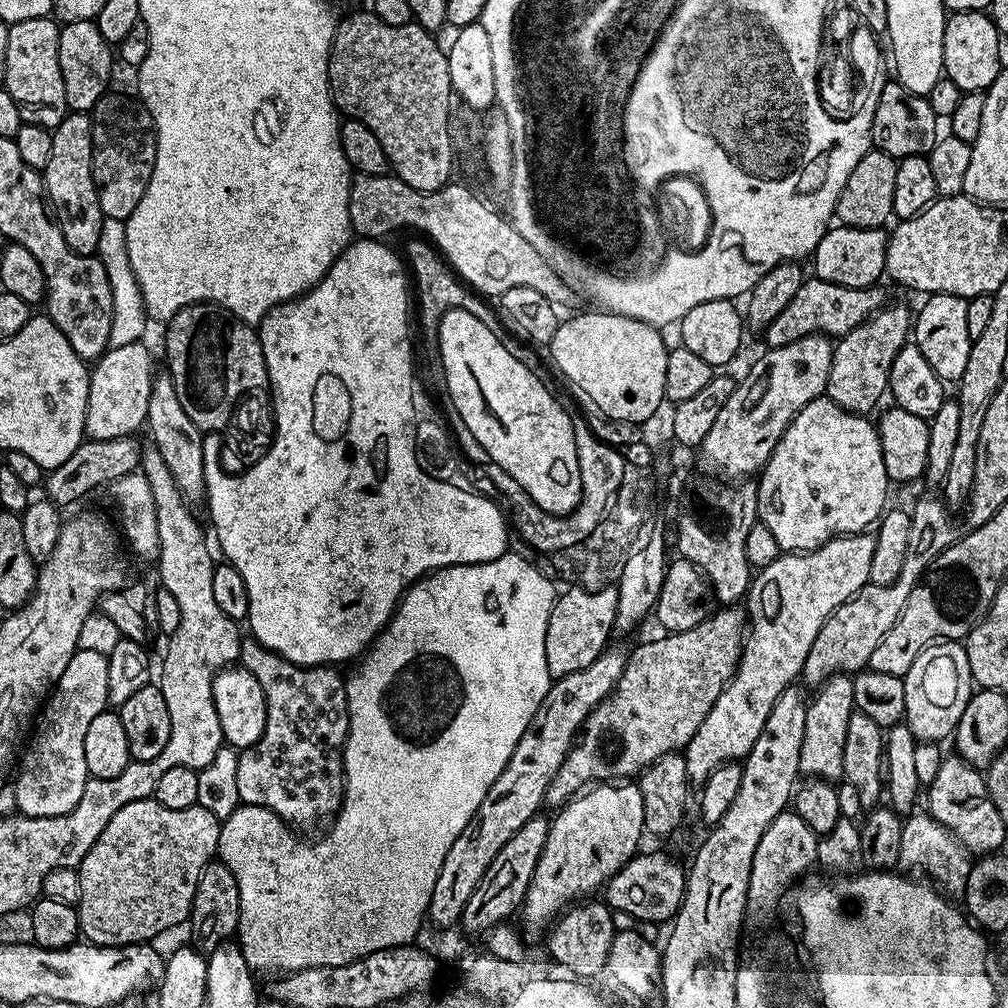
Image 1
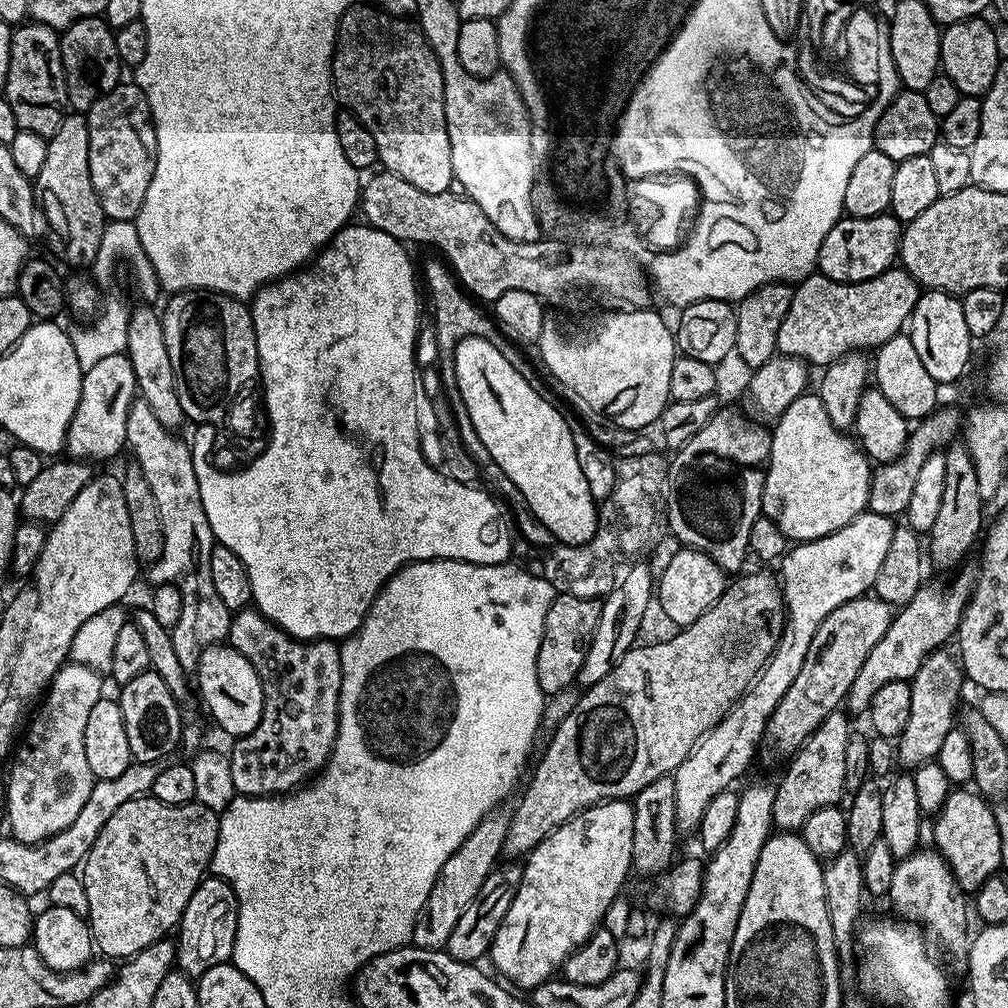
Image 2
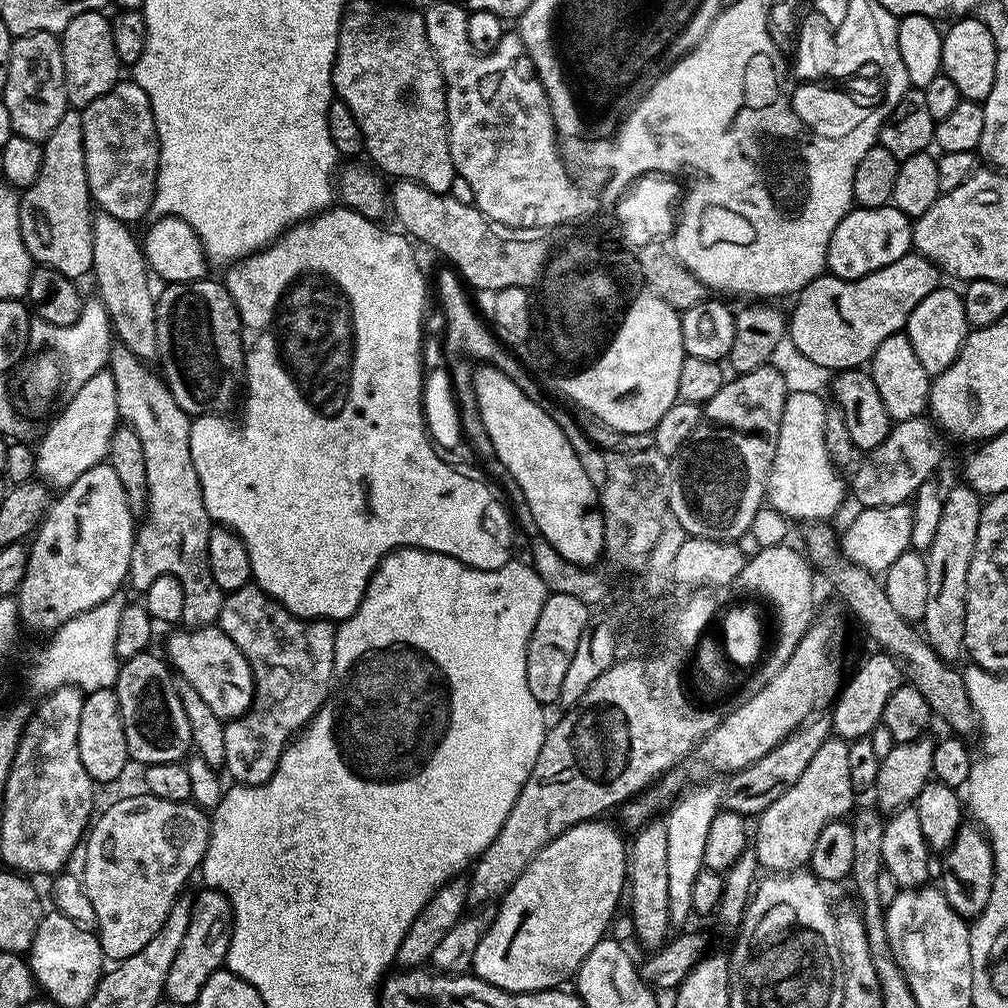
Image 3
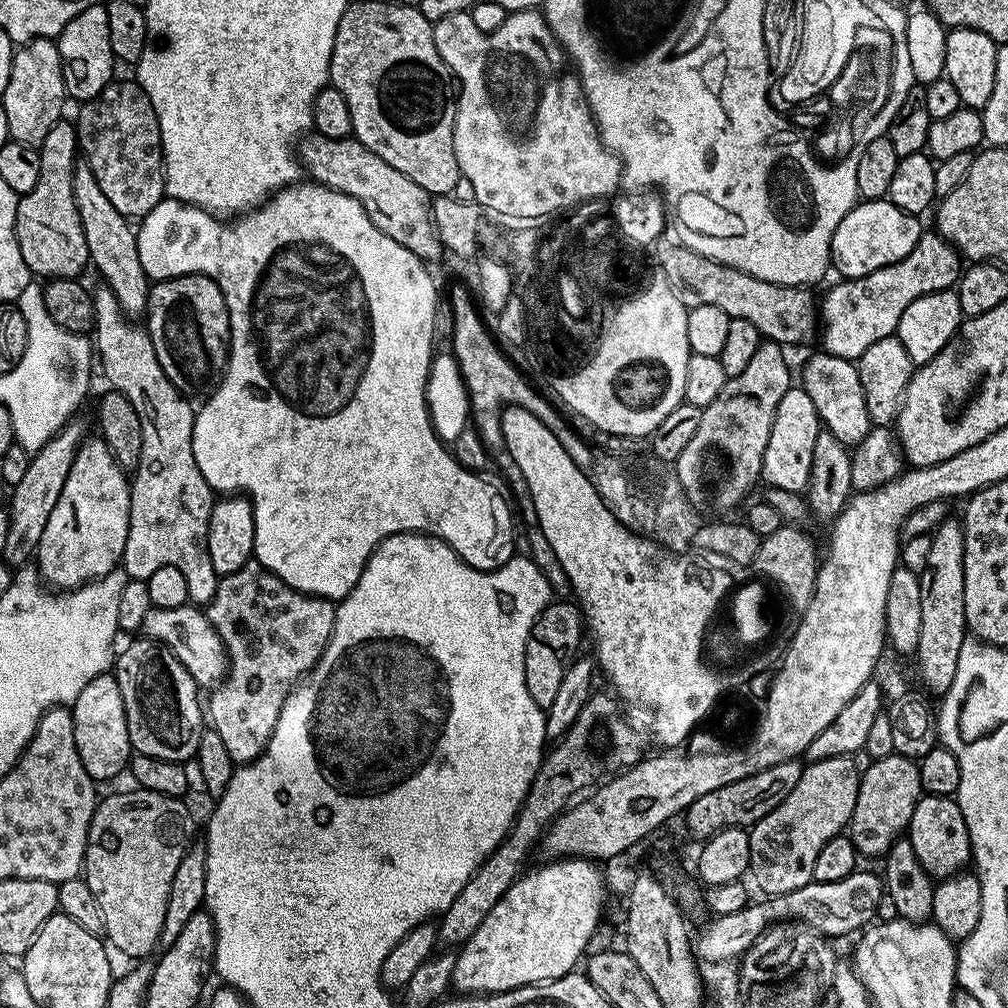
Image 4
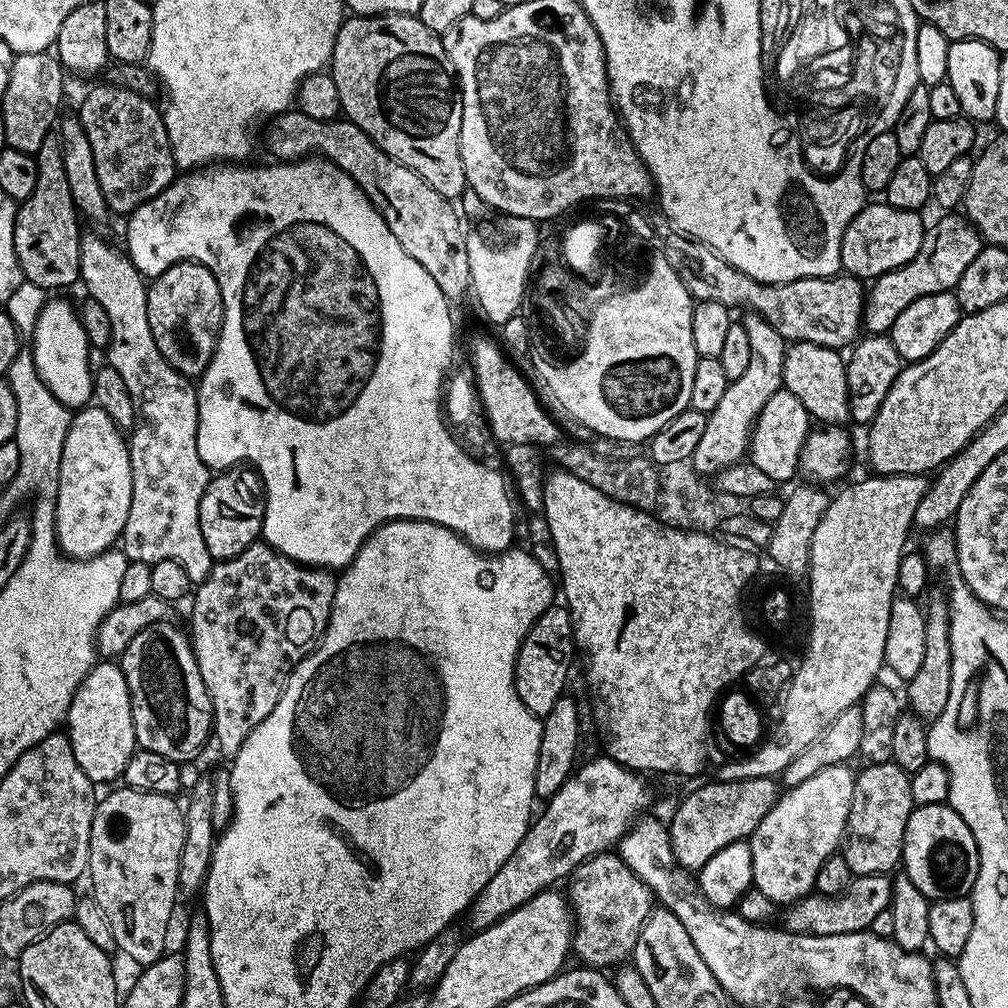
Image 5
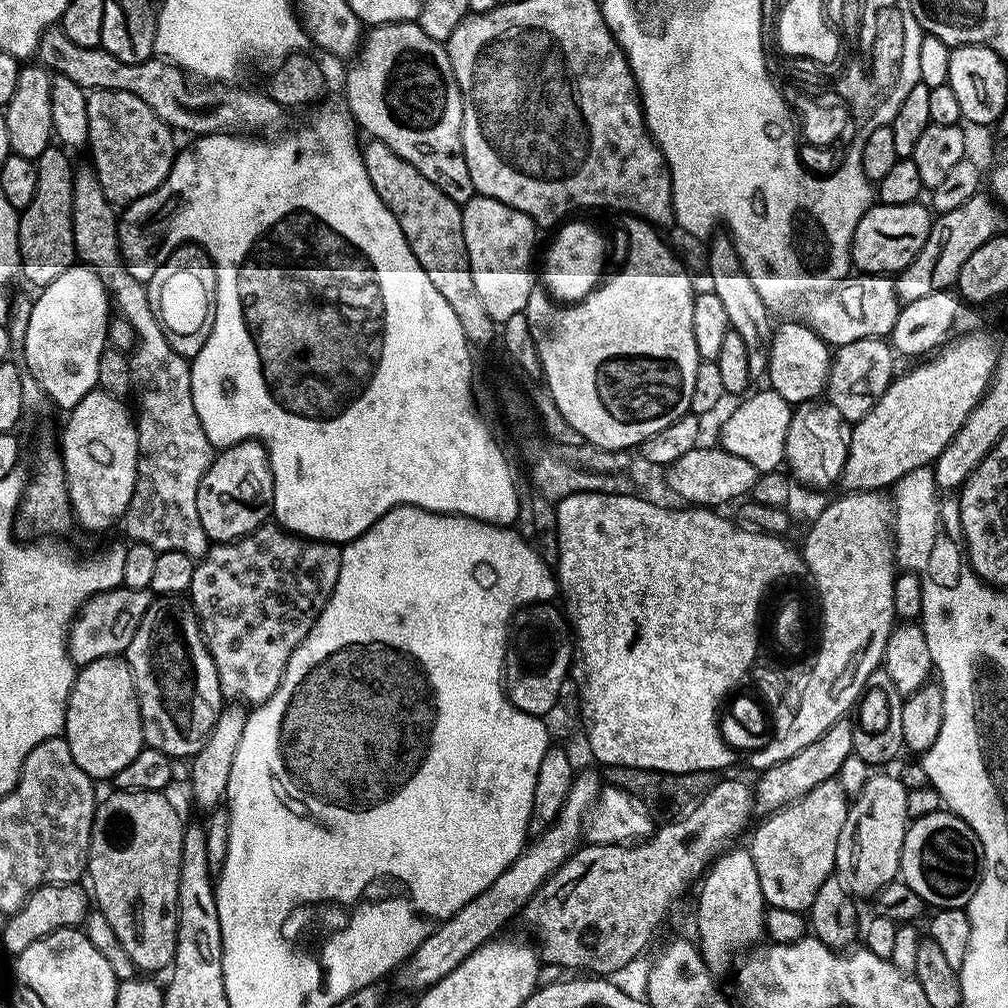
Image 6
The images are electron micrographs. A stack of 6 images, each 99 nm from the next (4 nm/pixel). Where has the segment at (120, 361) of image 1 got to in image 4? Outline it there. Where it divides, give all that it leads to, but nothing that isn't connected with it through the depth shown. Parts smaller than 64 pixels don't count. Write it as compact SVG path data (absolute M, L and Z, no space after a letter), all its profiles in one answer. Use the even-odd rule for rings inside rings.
M73 418L44 449L29 459L22 482L18 482L11 489L12 521L10 534L6 538L6 550L2 554L3 563L9 566L24 566L35 557L36 547L42 538L42 530L46 530L46 522L50 522L50 514L58 502L58 494L62 494L62 486L66 486L66 474L70 474L70 466L74 466L76 451L85 439L83 422L80 418Z

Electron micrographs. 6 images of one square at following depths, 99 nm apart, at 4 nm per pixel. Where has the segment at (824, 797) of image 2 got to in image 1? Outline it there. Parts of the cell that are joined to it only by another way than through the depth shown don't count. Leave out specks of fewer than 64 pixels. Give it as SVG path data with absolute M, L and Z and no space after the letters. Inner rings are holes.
M837 674L815 689L816 697L807 701L806 730L802 734L800 771L805 777L836 782L843 777L842 746L846 746L846 726L856 711L854 682L848 674Z

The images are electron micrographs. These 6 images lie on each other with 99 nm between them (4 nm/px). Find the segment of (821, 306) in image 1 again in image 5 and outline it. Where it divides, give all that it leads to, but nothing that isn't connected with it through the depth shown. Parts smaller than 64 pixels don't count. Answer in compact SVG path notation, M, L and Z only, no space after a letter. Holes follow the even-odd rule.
M944 214L937 224L927 225L922 246L918 246L918 254L910 258L902 266L890 270L886 274L871 281L864 301L862 324L869 333L884 334L894 326L898 314L910 306L918 298L926 294L951 292L955 289L958 278L966 271L966 266L978 258L982 247L982 237L973 224L960 214Z

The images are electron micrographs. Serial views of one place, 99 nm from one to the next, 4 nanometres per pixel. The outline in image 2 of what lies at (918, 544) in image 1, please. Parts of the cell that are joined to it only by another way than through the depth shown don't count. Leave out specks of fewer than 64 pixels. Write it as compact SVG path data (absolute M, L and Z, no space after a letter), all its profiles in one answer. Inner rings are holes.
M865 594L850 602L842 602L838 610L830 610L830 614L826 614L822 626L818 626L810 642L810 650L806 650L806 659L802 661L802 670L798 670L798 678L790 682L790 690L782 694L782 702L778 702L766 726L762 747L758 752L761 761L783 761L795 756L812 732L826 722L829 714L847 701L850 686L854 686L854 678L858 678L858 670L862 670L862 662L866 662L866 657L881 640L882 634L886 634L893 615L893 605L875 594Z

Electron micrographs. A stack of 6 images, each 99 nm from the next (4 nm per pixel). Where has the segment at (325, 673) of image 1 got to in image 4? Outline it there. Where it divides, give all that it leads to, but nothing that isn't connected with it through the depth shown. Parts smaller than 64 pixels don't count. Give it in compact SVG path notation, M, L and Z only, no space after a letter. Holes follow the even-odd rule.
M250 562L242 566L242 570L217 579L216 593L207 604L206 611L208 621L214 630L218 630L218 638L222 638L228 652L228 674L211 693L213 696L209 700L207 697L206 716L211 728L221 736L234 763L237 766L251 764L266 750L286 698L323 656L334 630L336 604L320 596L308 596L305 592L294 590L270 570Z

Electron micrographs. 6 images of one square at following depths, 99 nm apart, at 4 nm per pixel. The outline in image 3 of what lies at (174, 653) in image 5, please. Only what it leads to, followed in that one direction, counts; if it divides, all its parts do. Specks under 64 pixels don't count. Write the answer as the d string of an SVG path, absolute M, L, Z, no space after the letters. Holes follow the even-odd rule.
M149 650L123 661L114 689L129 757L135 763L137 760L140 766L183 761L192 748L190 722L186 718L186 710L182 710L176 689L177 677L167 659L163 655L155 656L154 653Z

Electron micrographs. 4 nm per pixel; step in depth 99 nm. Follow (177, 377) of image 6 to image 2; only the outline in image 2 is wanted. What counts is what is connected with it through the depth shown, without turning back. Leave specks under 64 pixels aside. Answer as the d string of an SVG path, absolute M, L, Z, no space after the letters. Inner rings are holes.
M137 398L126 418L127 447L132 448L134 461L150 484L161 515L165 545L162 556L154 561L146 574L153 585L173 584L182 594L182 618L178 626L170 629L178 662L185 670L195 670L202 650L227 641L232 625L233 609L222 602L218 589L210 578L210 554L214 537L210 522L206 522L206 510L202 510L202 494L198 494L198 478L194 474L192 449L179 440L171 428L162 426L158 417L146 402Z

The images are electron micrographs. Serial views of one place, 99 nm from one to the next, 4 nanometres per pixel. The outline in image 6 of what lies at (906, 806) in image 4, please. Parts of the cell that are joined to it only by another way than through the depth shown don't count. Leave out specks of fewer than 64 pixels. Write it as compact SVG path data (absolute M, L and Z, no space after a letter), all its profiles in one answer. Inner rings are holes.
M872 774L862 786L861 792L849 803L846 826L842 826L842 834L838 834L835 875L840 877L853 897L875 897L900 876L902 842L910 823L906 810L908 790L899 775Z

